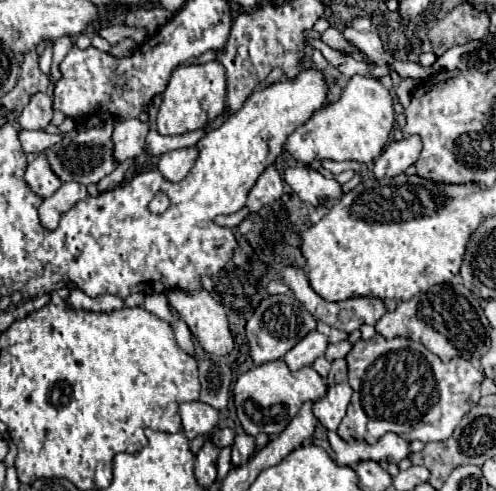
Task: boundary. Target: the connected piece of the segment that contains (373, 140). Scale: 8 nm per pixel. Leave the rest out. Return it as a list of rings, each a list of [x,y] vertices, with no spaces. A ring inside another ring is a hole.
[[[353,76],[341,92],[341,98],[335,104],[323,106],[317,110],[301,128],[297,128],[285,142],[287,152],[303,164],[319,160],[355,160],[355,162],[373,162],[389,142],[389,134],[395,124],[395,112],[389,90],[373,78]]]

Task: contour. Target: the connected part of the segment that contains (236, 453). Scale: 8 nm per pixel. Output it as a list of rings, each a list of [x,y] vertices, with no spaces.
[[[244,432],[237,434],[232,445],[231,464],[233,468],[245,464],[255,452],[255,438],[247,436]]]

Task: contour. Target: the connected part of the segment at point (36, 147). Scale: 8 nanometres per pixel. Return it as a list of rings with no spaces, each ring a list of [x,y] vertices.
[[[29,130],[19,132],[21,146],[27,154],[41,154],[43,150],[57,144],[61,138],[63,136],[59,136],[59,134],[47,134],[47,132],[29,132]]]

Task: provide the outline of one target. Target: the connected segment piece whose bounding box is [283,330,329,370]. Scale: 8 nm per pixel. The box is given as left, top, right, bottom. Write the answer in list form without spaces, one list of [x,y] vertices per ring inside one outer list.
[[[309,332],[309,336],[305,336],[305,340],[301,340],[299,344],[295,344],[285,356],[285,364],[291,368],[291,370],[299,370],[303,366],[311,366],[315,362],[315,358],[323,356],[325,354],[325,348],[327,348],[329,340],[323,332]]]

